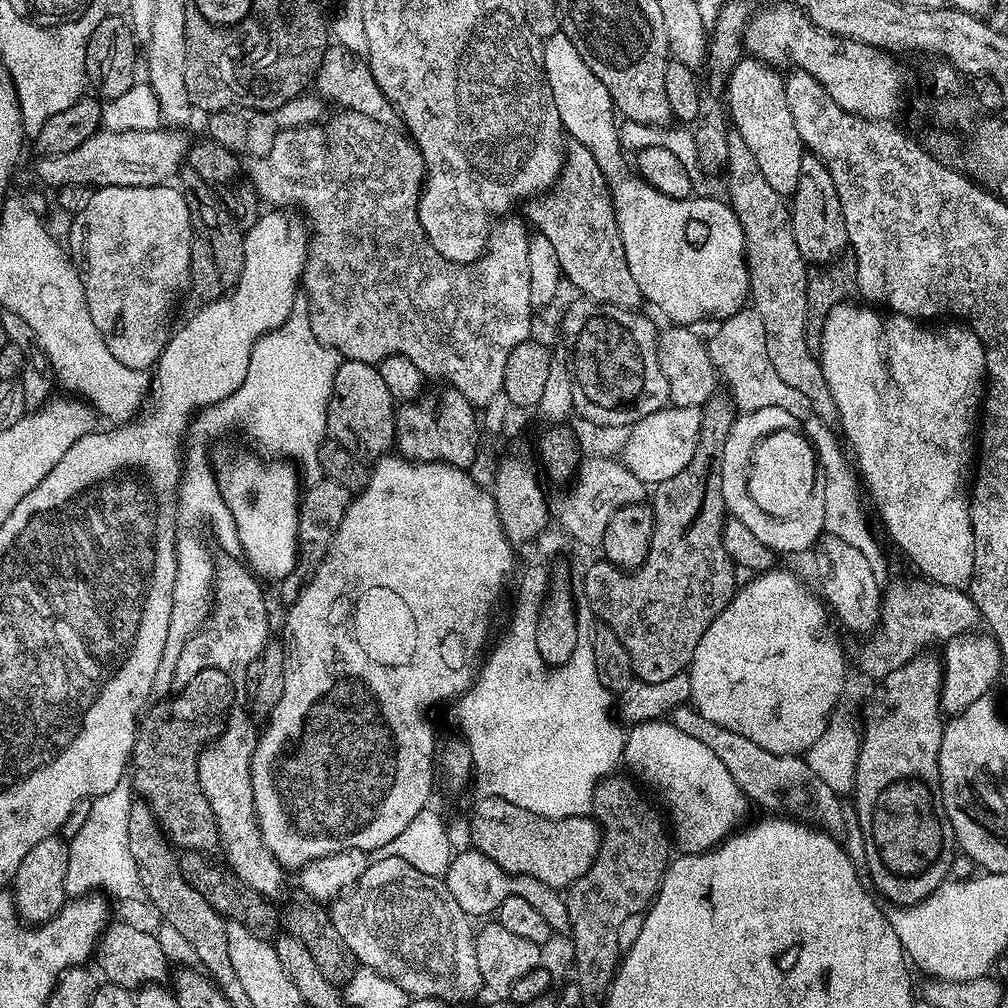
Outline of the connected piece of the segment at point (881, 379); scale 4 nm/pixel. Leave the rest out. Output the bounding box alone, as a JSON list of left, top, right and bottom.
[818,303,986,589]

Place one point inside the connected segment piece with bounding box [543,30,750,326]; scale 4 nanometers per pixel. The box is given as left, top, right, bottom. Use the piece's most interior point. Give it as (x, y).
(687, 255)

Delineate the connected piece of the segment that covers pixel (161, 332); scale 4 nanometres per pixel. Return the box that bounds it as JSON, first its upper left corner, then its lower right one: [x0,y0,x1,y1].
[68,184,194,372]

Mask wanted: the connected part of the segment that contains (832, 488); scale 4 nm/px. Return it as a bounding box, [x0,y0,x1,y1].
[804,416,888,579]

